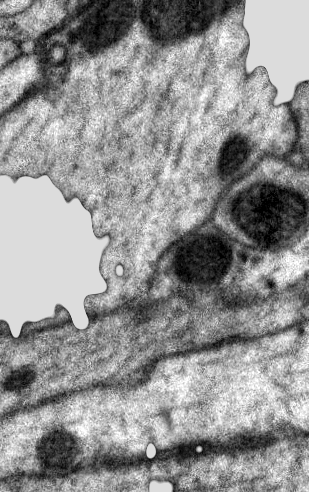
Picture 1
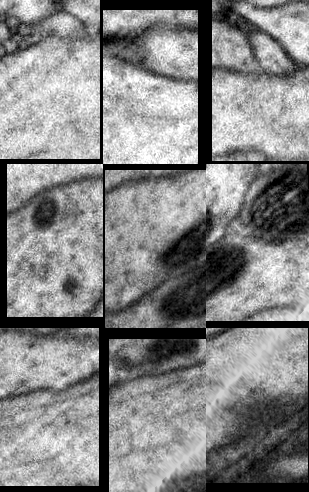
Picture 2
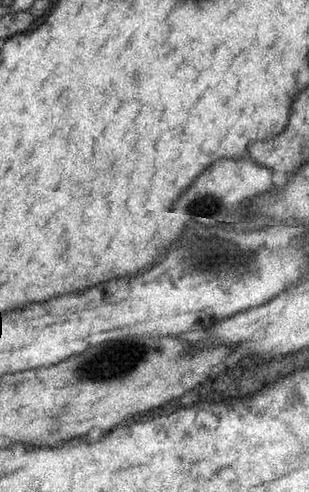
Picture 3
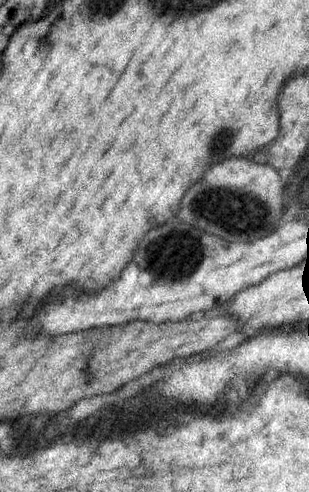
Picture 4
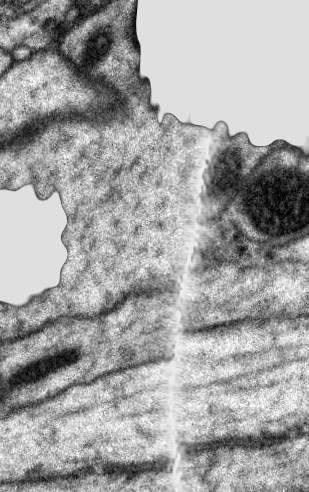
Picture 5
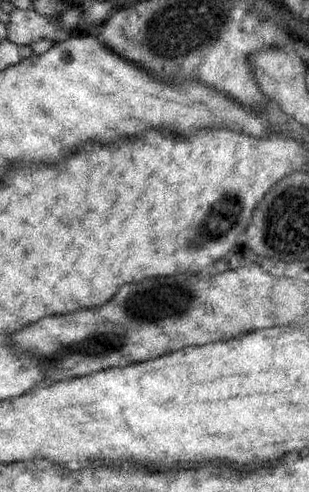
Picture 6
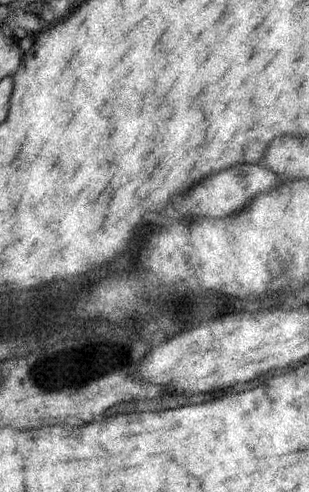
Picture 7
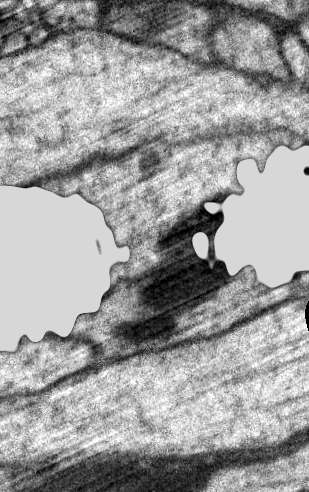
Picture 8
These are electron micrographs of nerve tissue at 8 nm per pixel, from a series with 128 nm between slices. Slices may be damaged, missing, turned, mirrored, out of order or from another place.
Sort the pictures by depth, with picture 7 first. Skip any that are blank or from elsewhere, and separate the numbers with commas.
7, 3, 4, 1, 5, 6, 8, 2

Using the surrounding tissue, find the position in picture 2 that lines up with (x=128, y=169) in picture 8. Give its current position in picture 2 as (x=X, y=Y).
(x=109, y=191)

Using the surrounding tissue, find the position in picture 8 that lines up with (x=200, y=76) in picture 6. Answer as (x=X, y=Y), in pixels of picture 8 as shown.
(x=186, y=65)

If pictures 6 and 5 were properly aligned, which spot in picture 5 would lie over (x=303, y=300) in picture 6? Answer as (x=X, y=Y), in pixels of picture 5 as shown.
(x=305, y=275)

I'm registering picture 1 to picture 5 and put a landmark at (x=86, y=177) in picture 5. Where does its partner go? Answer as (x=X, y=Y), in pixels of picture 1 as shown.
(x=87, y=170)

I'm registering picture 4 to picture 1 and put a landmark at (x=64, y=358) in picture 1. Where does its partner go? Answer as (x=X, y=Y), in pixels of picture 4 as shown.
(x=37, y=346)

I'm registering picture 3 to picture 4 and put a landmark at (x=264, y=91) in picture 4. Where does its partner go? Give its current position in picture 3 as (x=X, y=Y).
(x=267, y=92)

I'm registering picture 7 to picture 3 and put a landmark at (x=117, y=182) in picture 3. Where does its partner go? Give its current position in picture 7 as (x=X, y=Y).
(x=144, y=182)

